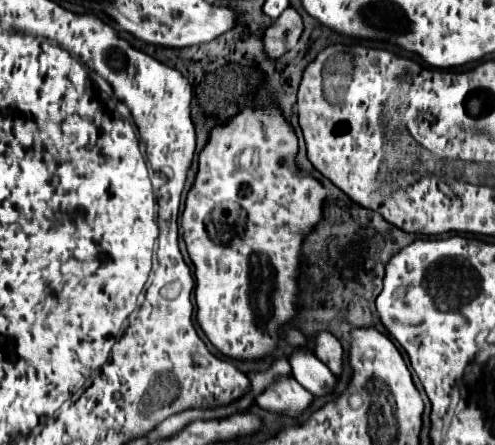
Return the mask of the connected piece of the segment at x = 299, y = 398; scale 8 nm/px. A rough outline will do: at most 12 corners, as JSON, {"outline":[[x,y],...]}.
{"outline":[[293,376],[255,396],[271,412],[297,416],[313,394]]}

